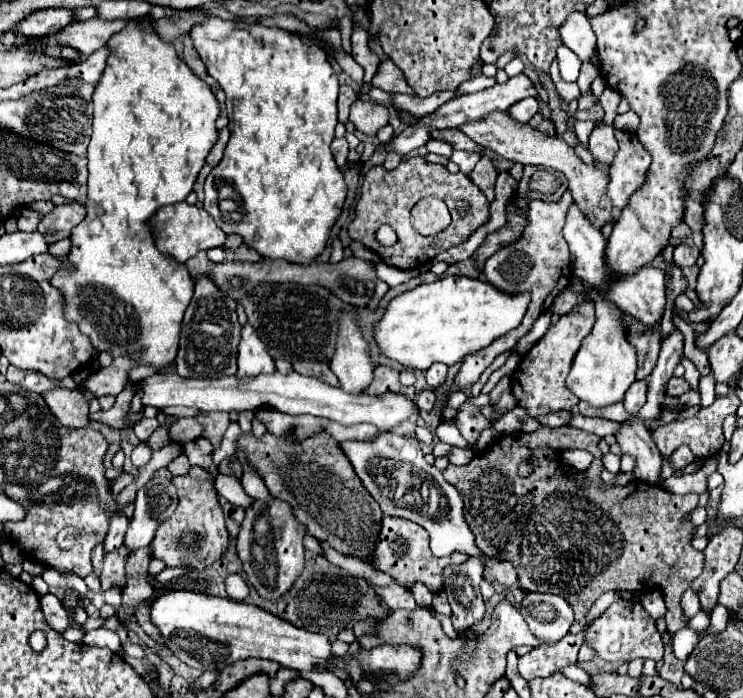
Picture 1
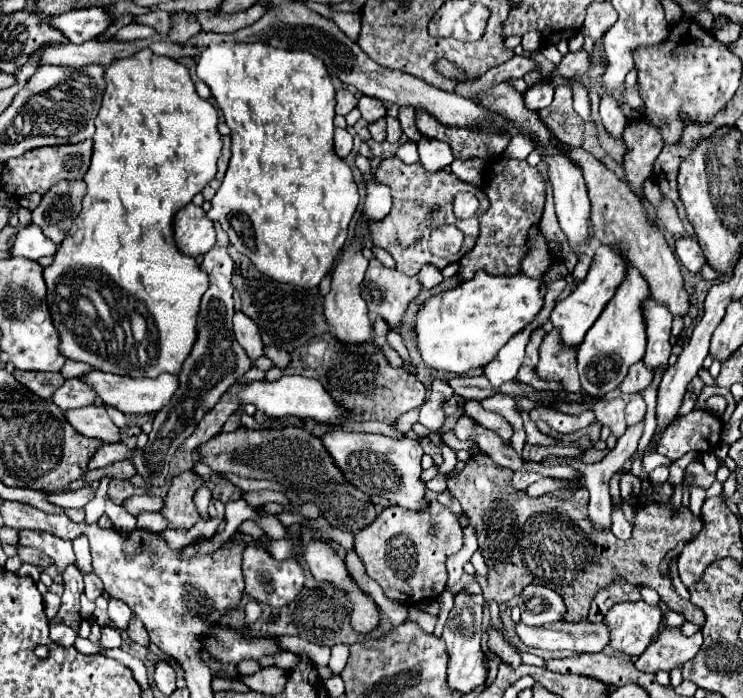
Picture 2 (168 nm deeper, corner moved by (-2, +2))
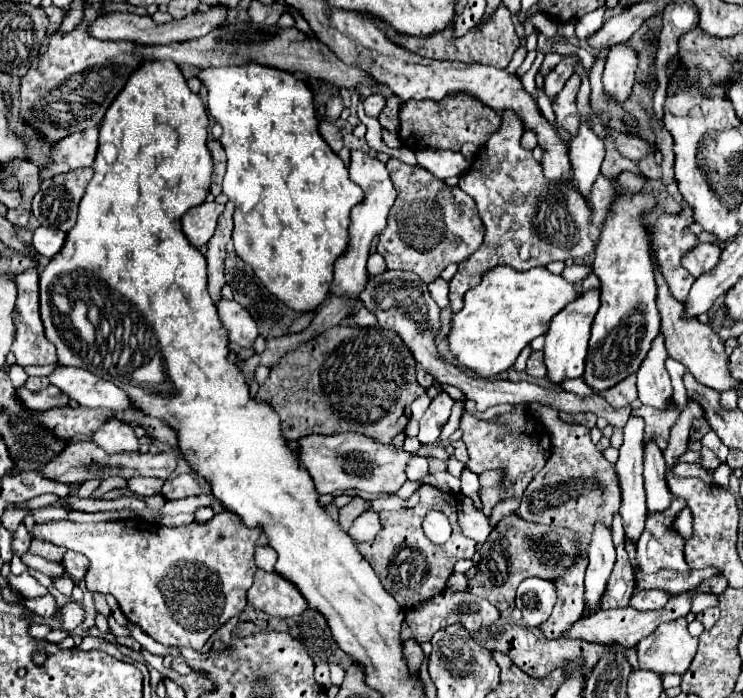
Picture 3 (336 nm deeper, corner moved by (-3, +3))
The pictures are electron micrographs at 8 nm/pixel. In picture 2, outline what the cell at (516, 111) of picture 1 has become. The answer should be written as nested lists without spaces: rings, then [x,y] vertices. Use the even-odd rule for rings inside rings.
[[[548,79],[544,83],[538,83],[536,87],[530,87],[524,97],[526,97],[526,107],[528,109],[540,111],[540,109],[548,107],[552,103],[552,97],[554,97],[554,81]]]

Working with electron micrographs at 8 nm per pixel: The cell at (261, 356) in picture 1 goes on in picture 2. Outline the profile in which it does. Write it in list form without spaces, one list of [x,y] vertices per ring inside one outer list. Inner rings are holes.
[[[242,311],[234,313],[232,331],[234,331],[236,341],[242,345],[242,349],[248,353],[248,357],[252,361],[256,361],[260,355],[264,355],[262,339],[260,339],[260,333],[256,329],[256,323],[250,317],[246,317]]]

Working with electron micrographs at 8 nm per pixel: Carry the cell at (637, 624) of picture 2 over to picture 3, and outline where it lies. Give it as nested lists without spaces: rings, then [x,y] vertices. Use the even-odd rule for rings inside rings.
[[[639,590],[633,594],[629,606],[639,612],[649,612],[649,610],[663,608],[667,600],[669,600],[669,594],[665,590]]]

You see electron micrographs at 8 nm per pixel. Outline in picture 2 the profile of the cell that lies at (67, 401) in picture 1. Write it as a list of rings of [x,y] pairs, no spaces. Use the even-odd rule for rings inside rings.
[[[88,405],[66,411],[66,421],[84,437],[102,441],[102,445],[120,443],[122,431],[112,423],[104,405]]]

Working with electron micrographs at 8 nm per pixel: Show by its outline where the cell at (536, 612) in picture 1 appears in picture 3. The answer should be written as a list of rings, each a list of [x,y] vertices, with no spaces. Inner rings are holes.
[[[525,578],[517,588],[517,608],[523,612],[523,622],[531,628],[541,626],[555,606],[555,584],[543,578]]]

